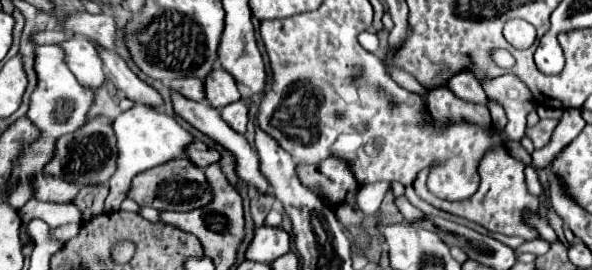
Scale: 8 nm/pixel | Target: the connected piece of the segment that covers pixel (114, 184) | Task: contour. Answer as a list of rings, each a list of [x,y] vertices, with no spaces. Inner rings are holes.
[[[135,105],[129,111],[121,113],[115,123],[115,133],[117,133],[117,149],[119,149],[119,159],[117,165],[119,169],[115,171],[109,181],[109,195],[105,199],[105,213],[112,213],[119,209],[121,201],[125,199],[125,193],[129,191],[131,179],[151,167],[157,167],[161,163],[167,163],[177,157],[187,157],[187,145],[193,143],[193,135],[183,129],[173,117],[165,115],[161,109],[153,109],[151,105]]]

